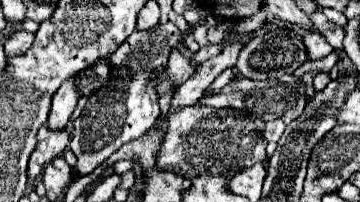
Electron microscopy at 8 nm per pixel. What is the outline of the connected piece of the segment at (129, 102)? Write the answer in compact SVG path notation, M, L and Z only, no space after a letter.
M157 23L151 31L135 29L131 37L119 45L119 51L107 59L111 79L89 97L81 115L73 121L69 145L77 157L77 163L73 165L73 181L91 175L121 145L139 139L153 127L155 119L159 117L157 83L153 77L163 73L163 67L167 67L171 51L181 43L181 33L183 31L173 23Z

